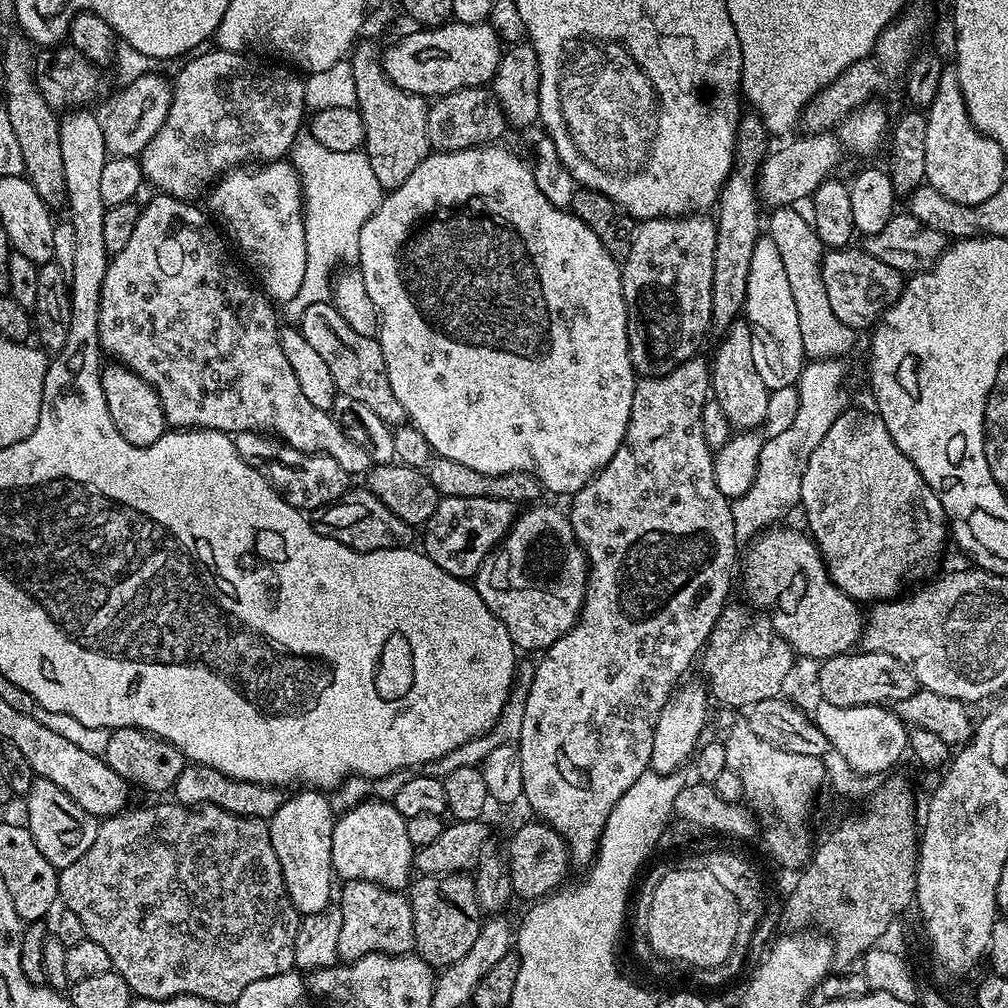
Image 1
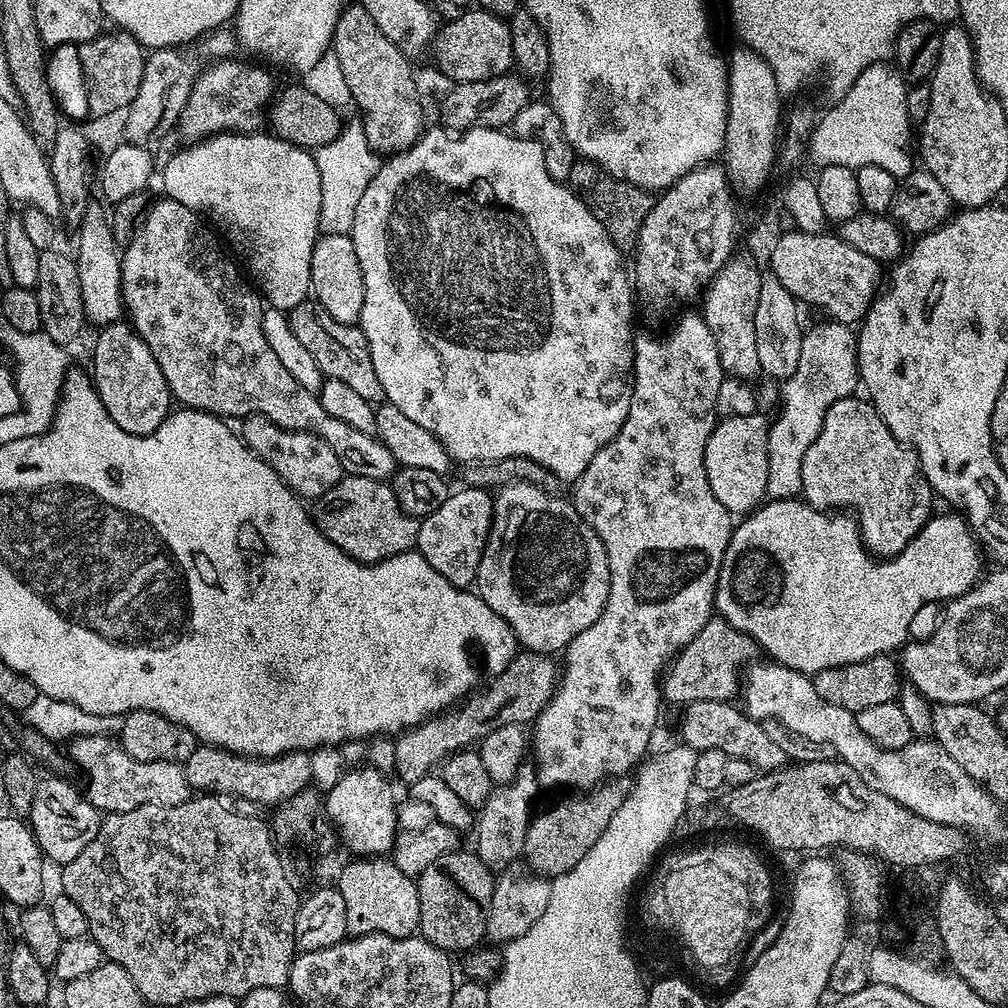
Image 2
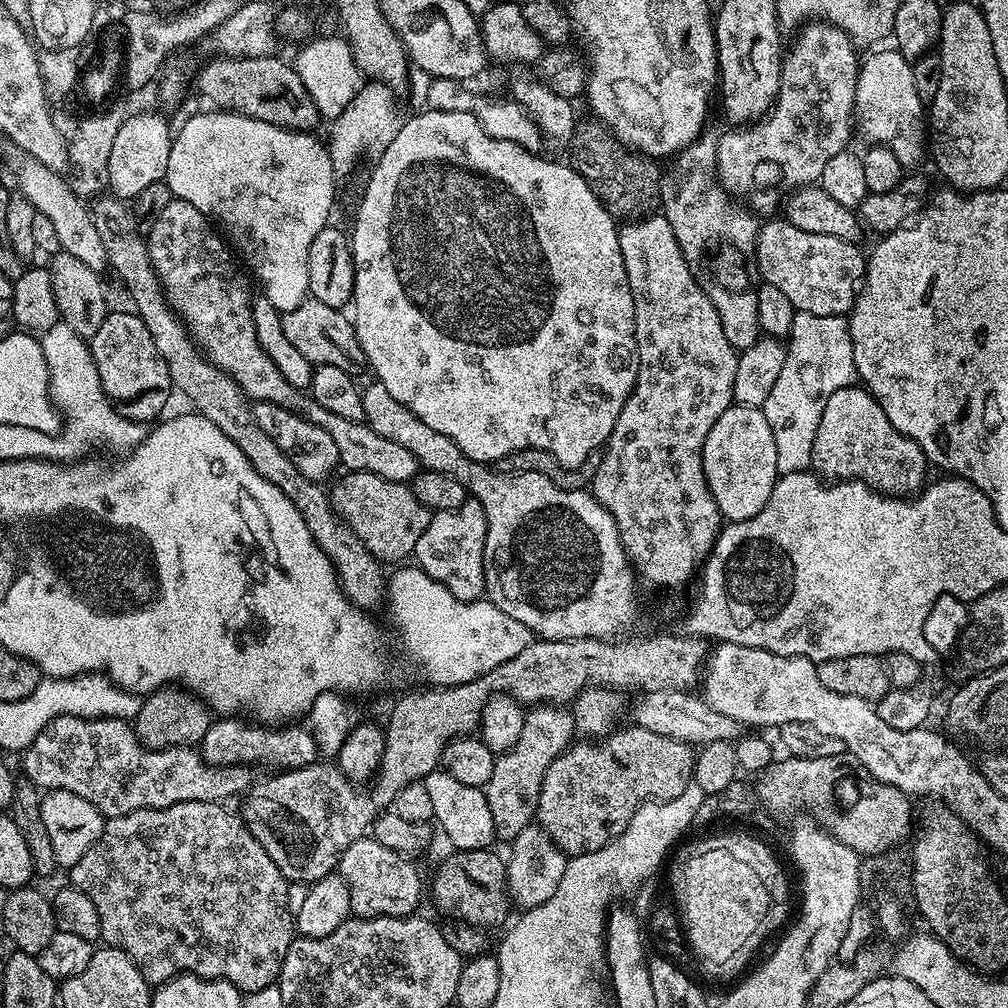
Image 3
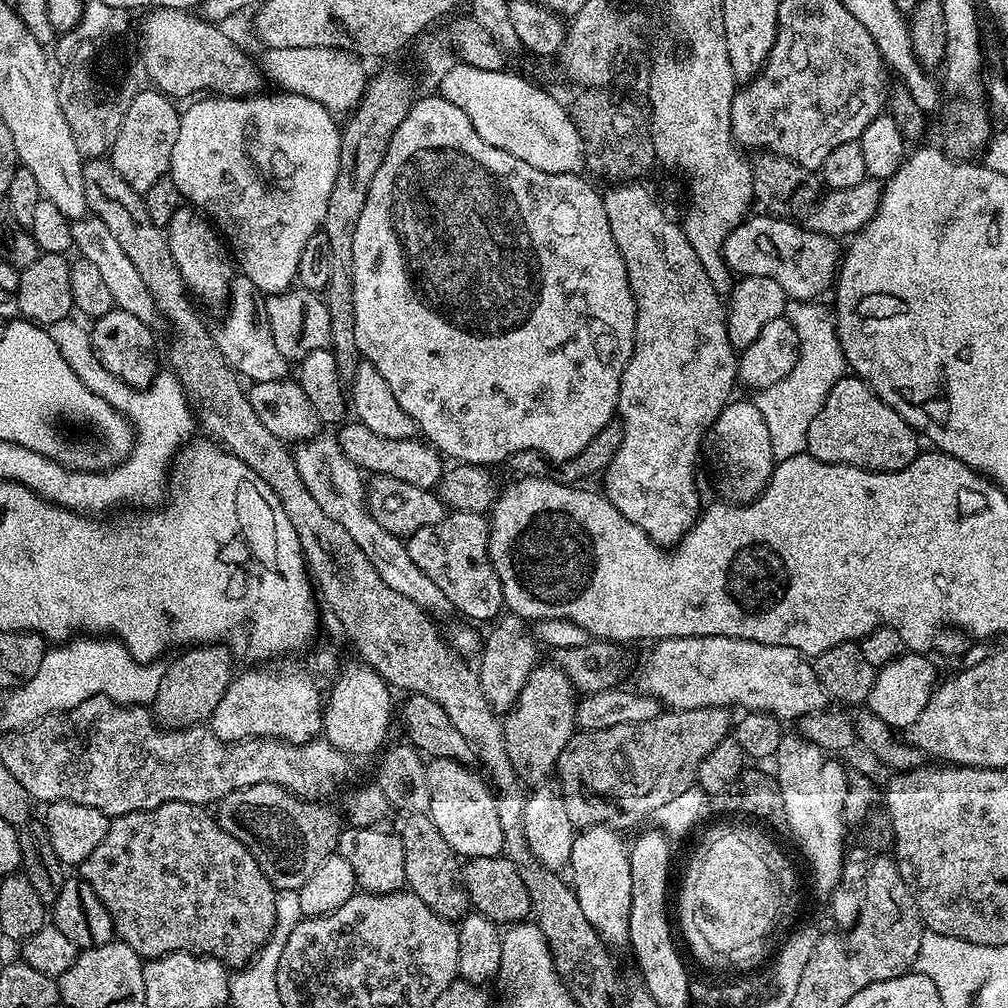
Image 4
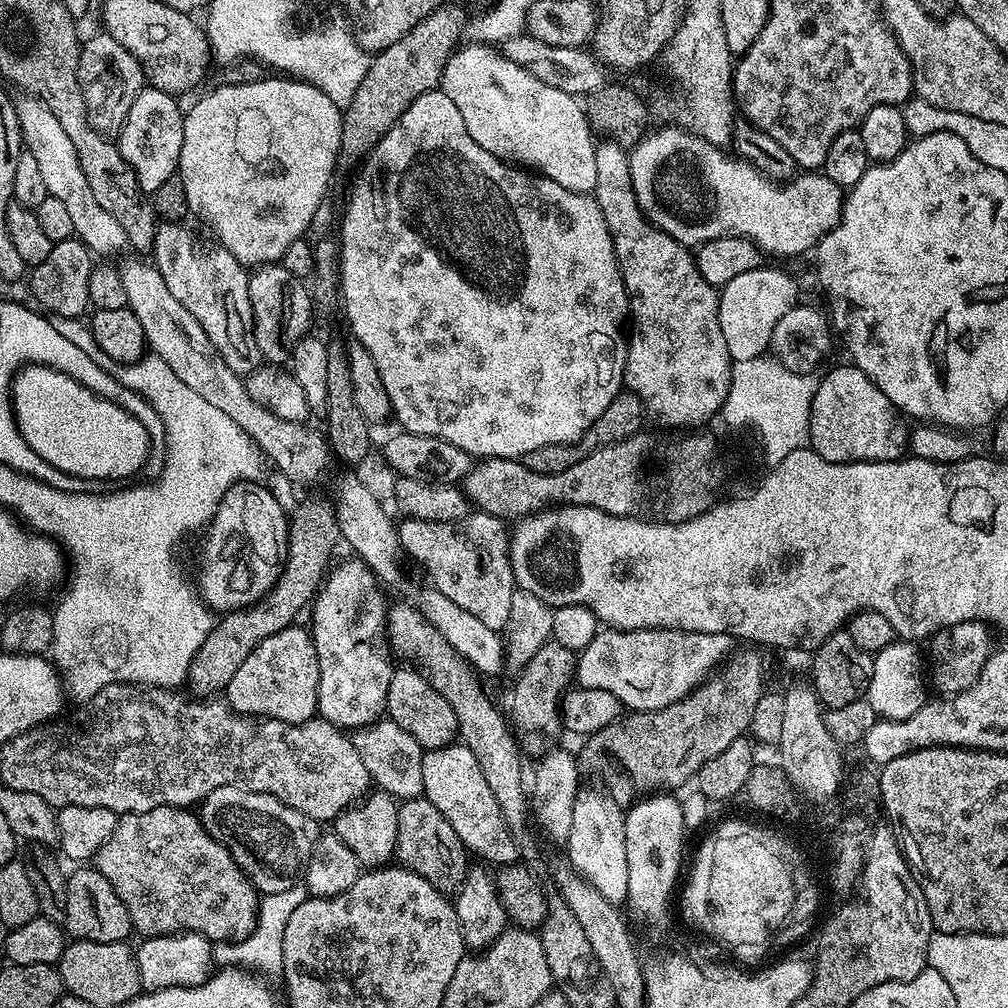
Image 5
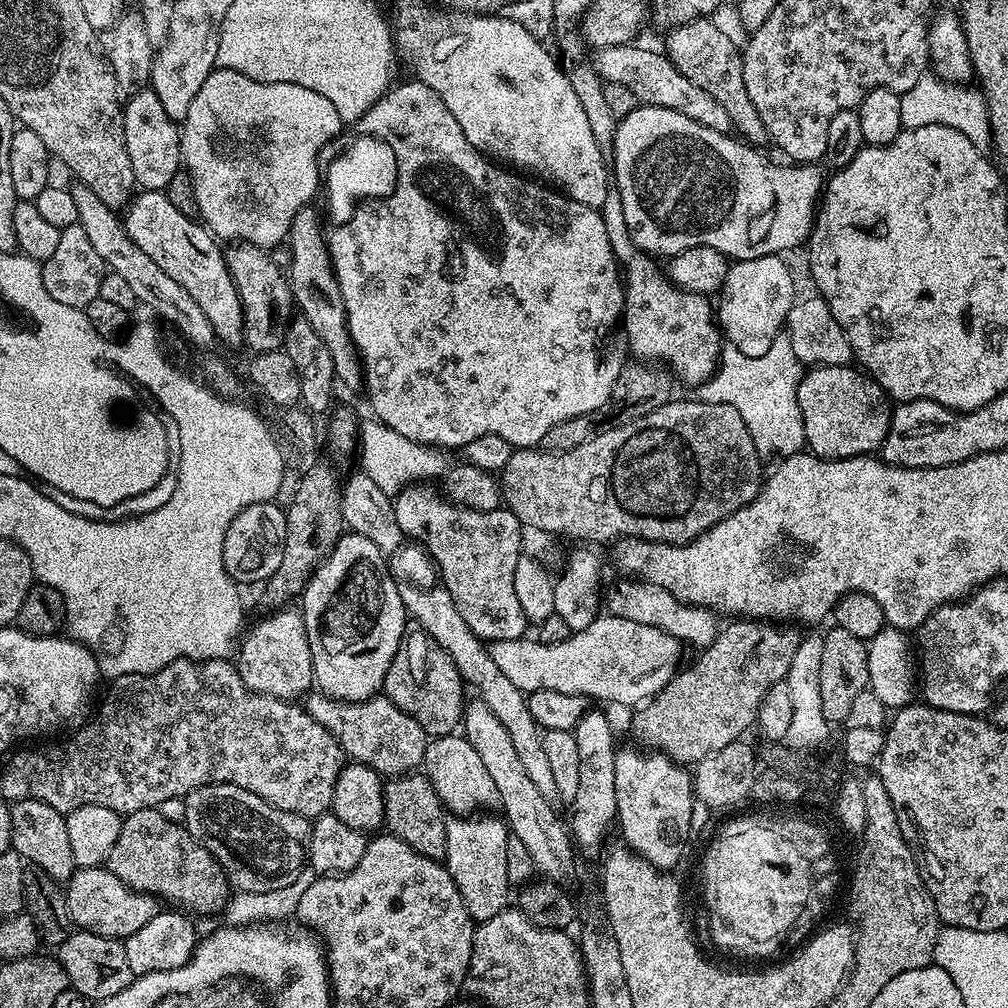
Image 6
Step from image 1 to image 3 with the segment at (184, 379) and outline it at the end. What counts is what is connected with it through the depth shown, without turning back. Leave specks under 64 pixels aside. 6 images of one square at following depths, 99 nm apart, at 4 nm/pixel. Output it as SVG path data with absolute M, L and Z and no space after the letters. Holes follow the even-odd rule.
M173 198L170 206L166 206L166 210L162 210L162 214L151 221L149 228L152 229L147 229L146 239L150 262L164 287L172 311L180 317L182 323L188 325L188 332L204 357L218 370L234 378L249 401L274 402L322 426L322 430L334 438L340 464L346 466L348 472L378 474L399 484L408 484L414 479L418 465L410 450L398 446L398 442L390 442L390 438L382 438L382 434L374 434L374 430L366 423L350 422L350 418L338 418L338 414L330 414L330 410L318 406L311 395L290 386L290 382L282 378L278 366L270 362L258 342L252 313L254 296L248 293L245 273L234 259L225 237L217 231L209 217L194 210L190 202Z

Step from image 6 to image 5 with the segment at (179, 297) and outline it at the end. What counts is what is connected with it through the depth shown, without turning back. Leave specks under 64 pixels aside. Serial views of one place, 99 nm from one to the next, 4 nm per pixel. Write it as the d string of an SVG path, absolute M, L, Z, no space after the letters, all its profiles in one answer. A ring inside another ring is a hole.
M25 95L24 100L17 99L16 117L20 123L20 139L23 147L38 161L42 179L46 181L49 196L58 198L66 206L70 218L74 221L74 233L89 250L100 258L112 258L115 252L129 247L126 234L118 222L114 222L112 215L103 206L98 206L94 194L90 190L90 182L86 182L86 174L82 174L82 166L78 154L74 150L74 142L66 138L66 130L54 118L50 106L43 100ZM97 252L97 253L96 253Z

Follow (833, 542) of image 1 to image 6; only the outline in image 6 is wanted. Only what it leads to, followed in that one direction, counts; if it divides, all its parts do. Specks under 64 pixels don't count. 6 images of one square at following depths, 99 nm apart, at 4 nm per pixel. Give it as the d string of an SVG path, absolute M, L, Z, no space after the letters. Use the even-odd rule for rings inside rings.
M812 366L801 375L798 410L802 410L807 451L822 460L845 460L875 453L884 443L893 405L871 376L852 366Z

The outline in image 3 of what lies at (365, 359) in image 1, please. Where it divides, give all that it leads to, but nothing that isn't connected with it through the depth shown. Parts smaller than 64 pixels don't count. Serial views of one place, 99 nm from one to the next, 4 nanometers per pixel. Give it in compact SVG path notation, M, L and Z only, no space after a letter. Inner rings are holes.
M306 299L302 306L283 313L282 331L294 347L302 353L314 366L339 366L341 370L355 373L356 368L364 368L366 361L364 351L356 337L356 326L351 319L344 317L345 313L334 306L326 306L326 302Z

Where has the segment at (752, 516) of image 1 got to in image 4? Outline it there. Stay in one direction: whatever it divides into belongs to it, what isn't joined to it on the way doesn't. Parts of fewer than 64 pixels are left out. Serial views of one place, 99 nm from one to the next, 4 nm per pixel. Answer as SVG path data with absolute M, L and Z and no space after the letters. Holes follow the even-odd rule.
M788 300L786 318L798 334L798 362L794 370L782 378L782 382L774 382L774 386L759 389L754 400L770 432L776 462L807 453L810 422L814 422L814 414L822 410L822 402L826 402L832 387L846 374L846 361L842 342L838 338L836 317L829 305L827 308L820 300Z

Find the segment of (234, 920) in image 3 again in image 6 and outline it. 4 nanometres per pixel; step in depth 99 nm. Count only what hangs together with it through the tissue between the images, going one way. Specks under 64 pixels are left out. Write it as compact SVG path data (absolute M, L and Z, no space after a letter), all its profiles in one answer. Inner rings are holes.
M159 807L143 808L123 817L118 842L114 842L114 850L110 850L106 861L108 871L132 891L145 892L161 901L169 900L172 903L169 905L179 906L189 913L208 916L219 908L221 911L230 899L230 885L224 877L224 869L189 834L183 823L176 821L175 824L160 812L163 811Z

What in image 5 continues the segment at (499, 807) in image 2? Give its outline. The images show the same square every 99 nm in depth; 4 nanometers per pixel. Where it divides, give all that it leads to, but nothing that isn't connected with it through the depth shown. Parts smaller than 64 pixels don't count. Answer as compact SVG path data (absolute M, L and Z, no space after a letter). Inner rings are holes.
M550 638L519 671L510 698L508 716L513 729L517 733L522 732L520 747L525 755L530 754L532 758L544 755L555 741L553 739L561 733L560 697L573 681L576 657L568 647Z

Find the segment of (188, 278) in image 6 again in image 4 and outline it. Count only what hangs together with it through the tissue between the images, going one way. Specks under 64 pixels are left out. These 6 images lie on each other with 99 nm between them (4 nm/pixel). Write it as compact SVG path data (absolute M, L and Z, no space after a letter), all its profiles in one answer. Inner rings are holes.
M240 274L232 281L232 290L228 293L224 325L215 329L216 348L224 355L224 360L236 373L248 382L274 382L289 375L290 361L274 346L270 334L268 317L264 315L261 297L254 282Z

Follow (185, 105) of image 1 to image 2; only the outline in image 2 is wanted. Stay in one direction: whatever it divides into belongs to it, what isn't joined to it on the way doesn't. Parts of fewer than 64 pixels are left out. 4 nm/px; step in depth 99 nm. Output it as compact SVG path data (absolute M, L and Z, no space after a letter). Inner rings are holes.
M240 58L217 60L205 67L204 71L194 82L190 90L190 98L180 115L178 132L185 136L185 141L195 142L210 136L217 136L219 132L255 132L265 123L266 109L274 99L278 84L272 81L269 69L255 68L252 64L243 64Z

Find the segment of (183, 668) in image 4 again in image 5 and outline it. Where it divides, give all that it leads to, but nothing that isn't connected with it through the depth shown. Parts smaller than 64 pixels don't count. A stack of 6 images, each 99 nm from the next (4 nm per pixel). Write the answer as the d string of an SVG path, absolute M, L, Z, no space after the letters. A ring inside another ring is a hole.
M308 496L293 512L291 509L288 516L288 550L275 586L255 604L223 613L213 623L198 654L194 654L188 667L186 684L193 688L191 691L197 697L204 698L209 694L219 693L216 692L219 688L220 691L227 689L230 678L234 678L238 666L246 662L246 654L250 654L250 650L254 650L258 642L297 623L296 615L303 608L305 611L315 600L316 593L333 563L332 551L341 540L340 527L336 525L336 505L329 497L327 500L324 496Z

